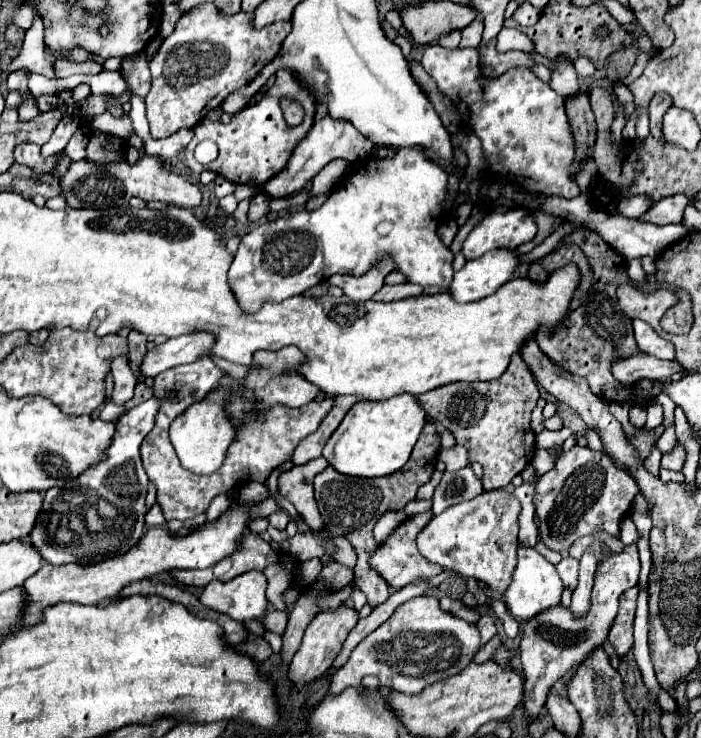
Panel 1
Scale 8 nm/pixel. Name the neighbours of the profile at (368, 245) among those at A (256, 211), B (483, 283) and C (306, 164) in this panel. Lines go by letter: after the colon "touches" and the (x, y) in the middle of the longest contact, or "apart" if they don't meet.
A: touches (261, 220)
B: touches (451, 280)
C: touches (363, 158)

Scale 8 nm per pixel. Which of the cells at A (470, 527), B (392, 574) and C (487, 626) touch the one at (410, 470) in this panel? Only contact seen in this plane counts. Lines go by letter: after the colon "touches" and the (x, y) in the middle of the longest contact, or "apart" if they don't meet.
A: apart
B: touches (378, 571)
C: apart

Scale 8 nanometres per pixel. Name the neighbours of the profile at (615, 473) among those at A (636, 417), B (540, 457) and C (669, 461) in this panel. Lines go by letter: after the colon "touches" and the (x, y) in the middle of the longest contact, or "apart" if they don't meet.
A: apart
B: touches (551, 468)
C: apart

